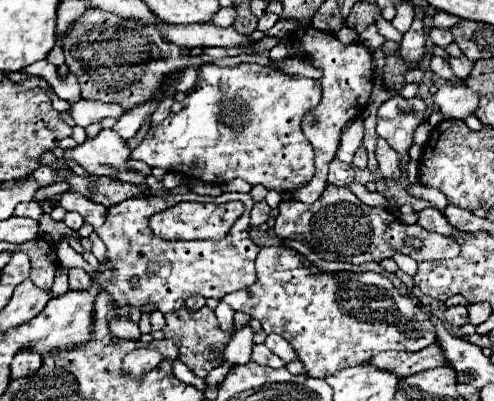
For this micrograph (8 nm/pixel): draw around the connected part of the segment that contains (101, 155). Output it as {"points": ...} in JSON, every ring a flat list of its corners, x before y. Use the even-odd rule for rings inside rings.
{"points":[[112,129,100,131,96,137,86,139,84,143,70,147,64,151,64,159,76,161,90,175,108,175,126,183,144,183,136,171,130,171,124,163,130,157,130,149,126,141,118,139],[114,165,114,167,106,167]]}

